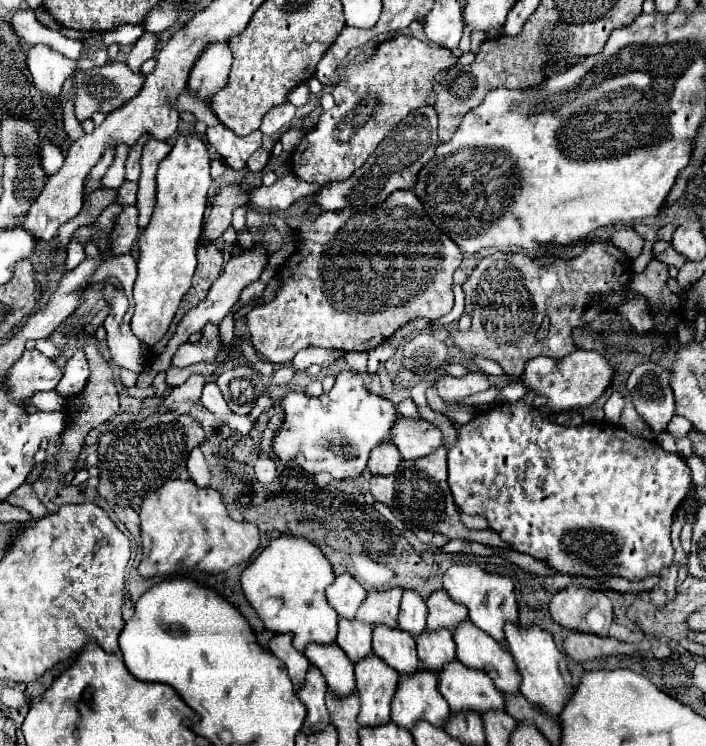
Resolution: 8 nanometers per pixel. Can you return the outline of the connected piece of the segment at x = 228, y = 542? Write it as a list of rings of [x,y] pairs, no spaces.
[[[169,480],[161,490],[153,492],[153,496],[145,498],[141,504],[141,544],[143,544],[143,558],[139,564],[139,574],[143,578],[161,576],[185,576],[193,570],[201,570],[207,574],[219,574],[229,570],[235,564],[249,562],[253,552],[259,548],[259,528],[249,522],[235,522],[229,514],[225,504],[221,502],[221,494],[213,488],[199,488],[191,480]]]

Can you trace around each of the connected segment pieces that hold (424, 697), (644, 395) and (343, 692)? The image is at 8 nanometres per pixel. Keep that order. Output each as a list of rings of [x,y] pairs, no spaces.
[[[419,668],[411,676],[401,676],[391,700],[391,720],[405,730],[411,730],[417,720],[427,720],[443,728],[449,716],[449,704],[437,690],[437,676]]]
[[[645,362],[635,366],[627,380],[627,390],[633,398],[635,410],[655,434],[663,432],[675,414],[675,400],[667,374],[669,372],[659,364]]]
[[[309,644],[303,652],[311,664],[315,664],[325,680],[329,690],[335,696],[347,696],[355,692],[355,674],[353,674],[353,662],[337,648],[337,644]]]

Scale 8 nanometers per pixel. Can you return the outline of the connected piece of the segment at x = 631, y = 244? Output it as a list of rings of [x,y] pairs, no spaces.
[[[631,228],[616,231],[612,235],[611,242],[617,244],[617,248],[621,248],[633,260],[641,254],[643,248],[643,238]]]

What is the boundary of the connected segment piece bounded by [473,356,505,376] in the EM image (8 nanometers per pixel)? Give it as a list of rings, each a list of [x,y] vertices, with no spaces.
[[[481,356],[473,358],[473,364],[475,364],[479,370],[483,370],[485,374],[495,374],[495,376],[503,376],[503,374],[505,374],[497,362],[485,360],[485,358],[481,358]]]

